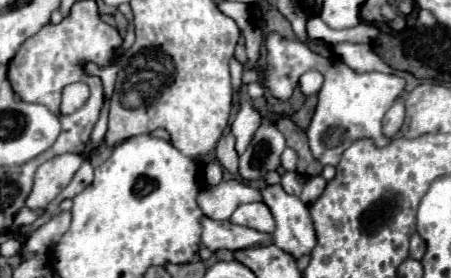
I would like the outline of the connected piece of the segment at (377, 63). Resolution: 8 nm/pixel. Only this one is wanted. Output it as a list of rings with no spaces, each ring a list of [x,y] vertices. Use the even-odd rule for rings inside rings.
[[[344,42],[342,46],[332,46],[332,52],[338,54],[352,70],[366,68],[366,70],[382,70],[382,72],[388,72],[388,74],[394,72],[388,64],[384,64],[378,58],[378,54],[374,54],[374,50],[368,44],[348,44],[348,42]]]

